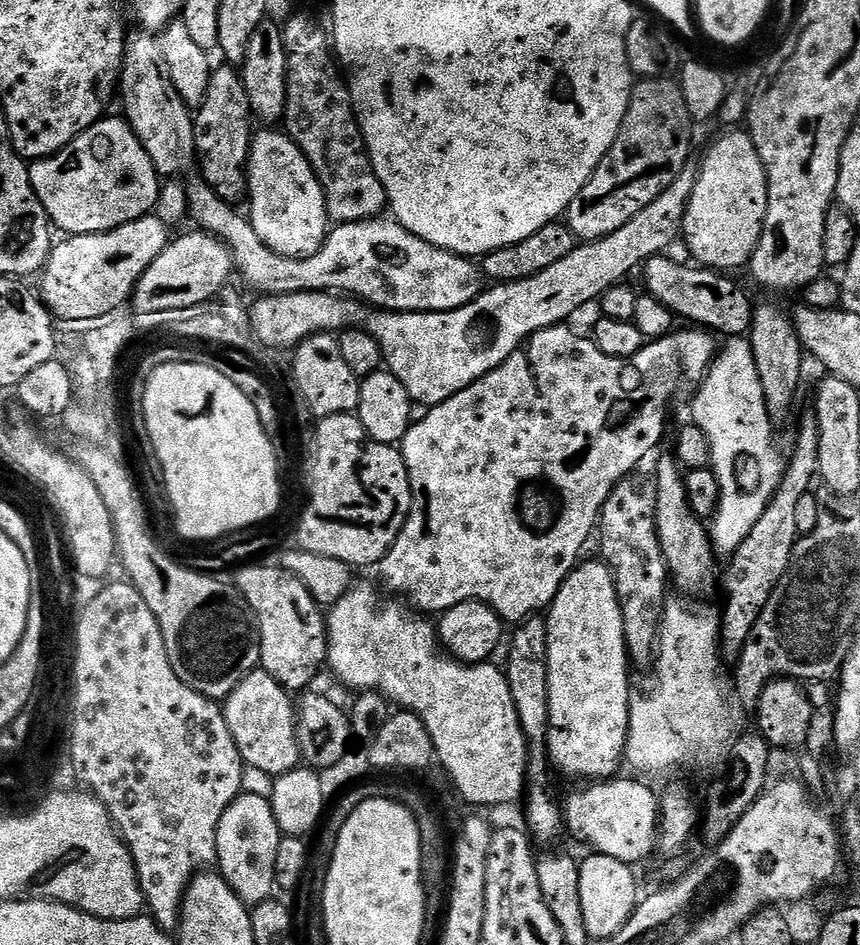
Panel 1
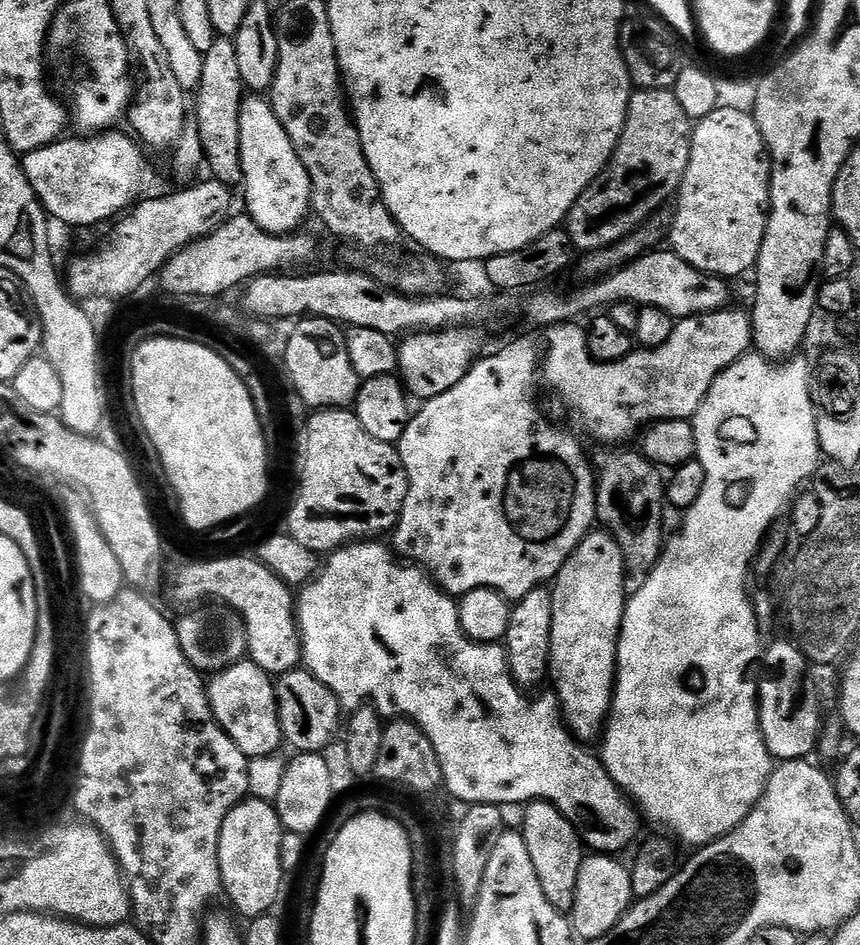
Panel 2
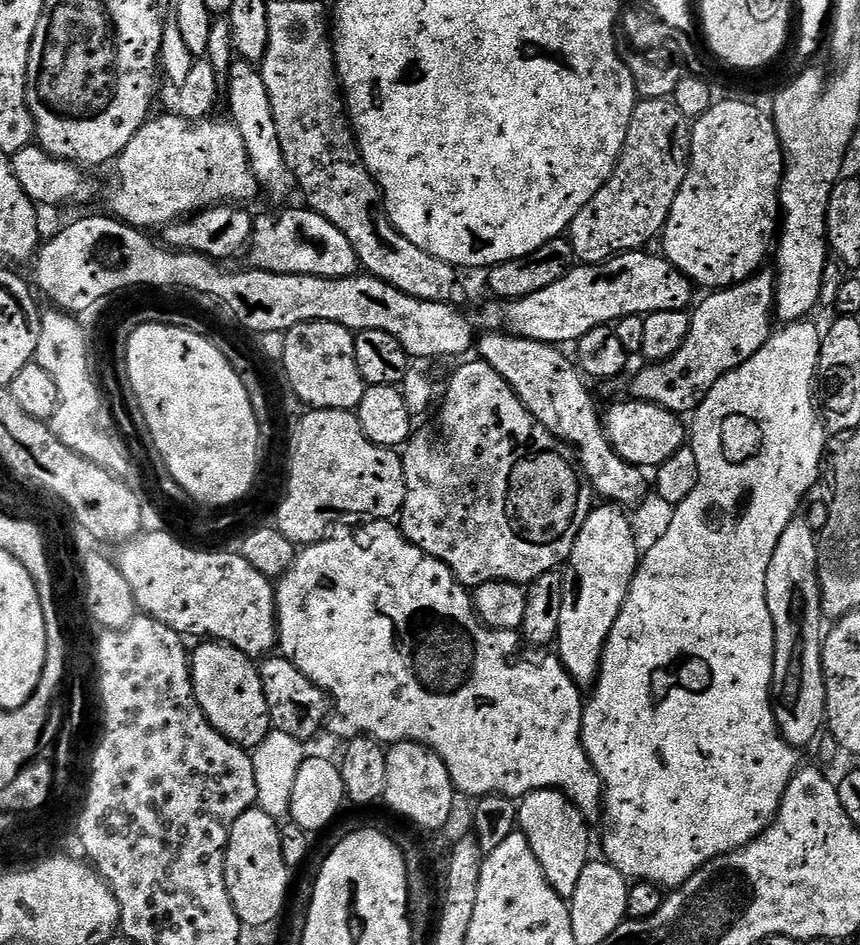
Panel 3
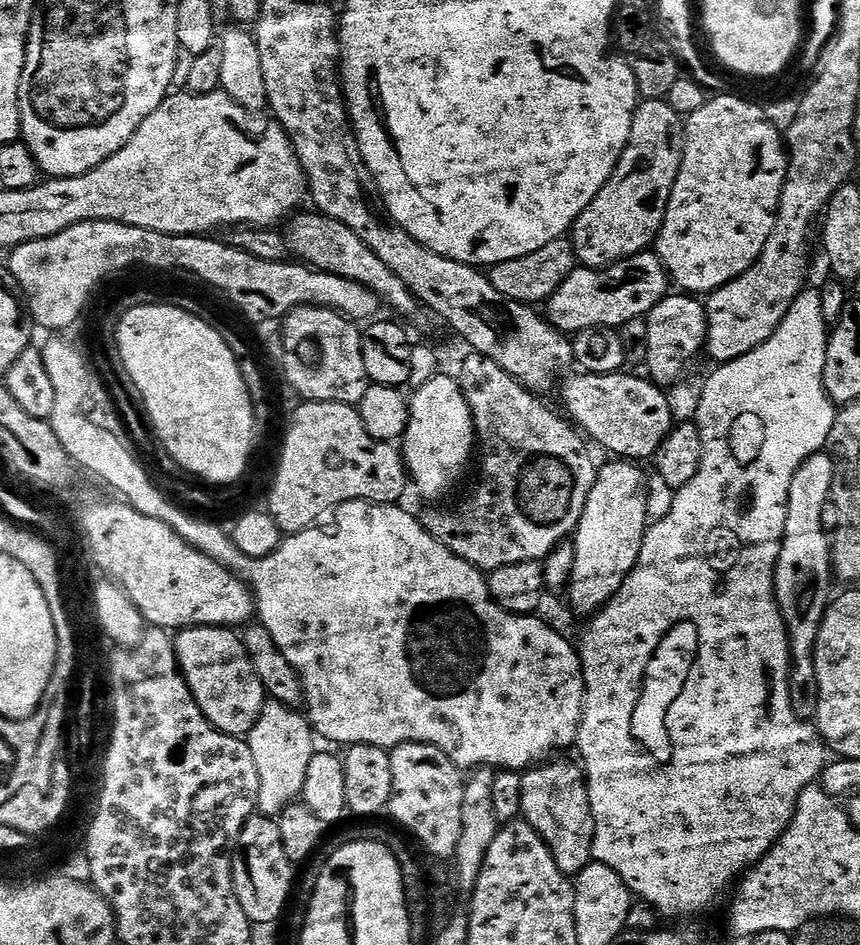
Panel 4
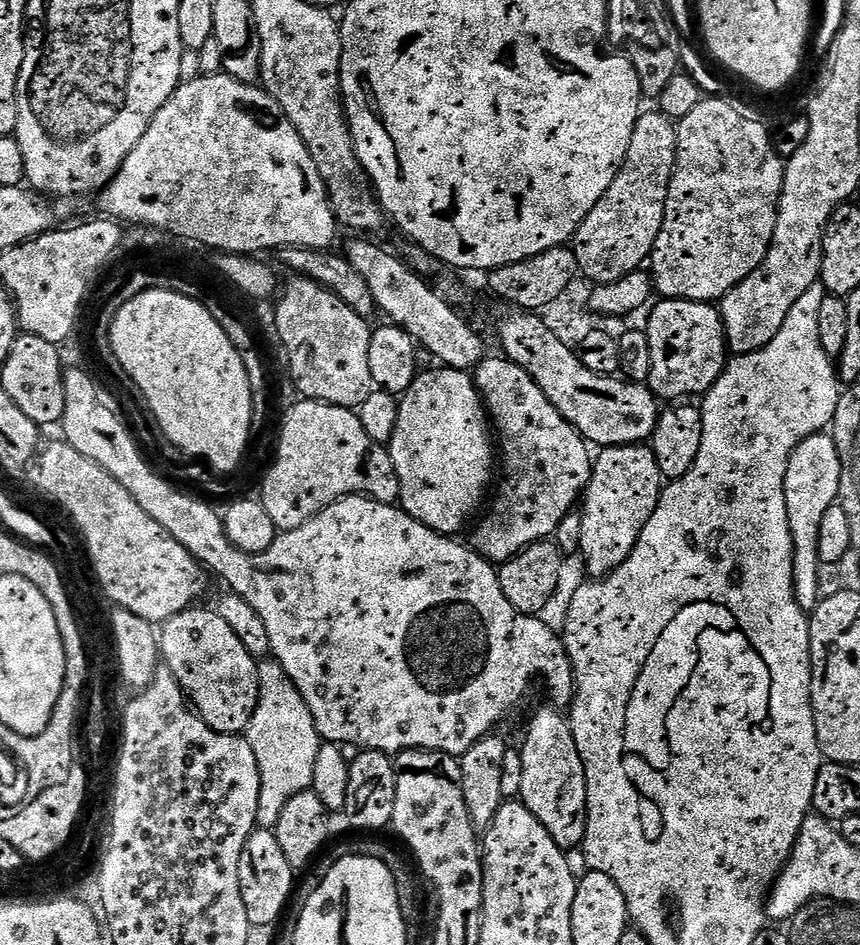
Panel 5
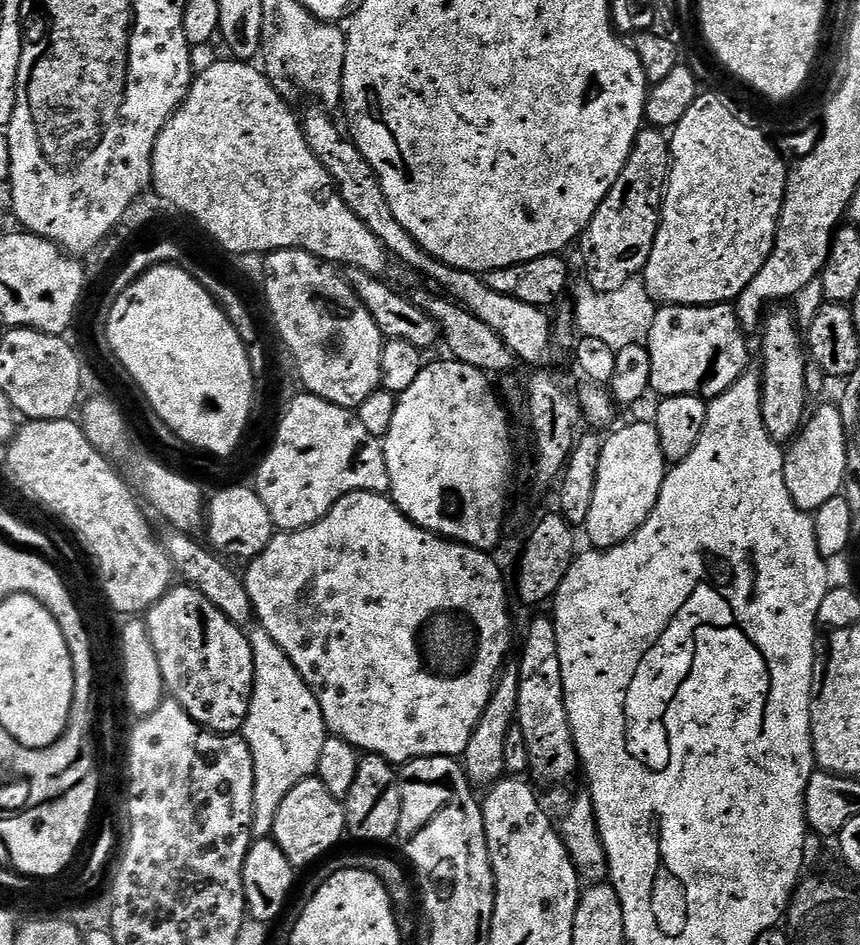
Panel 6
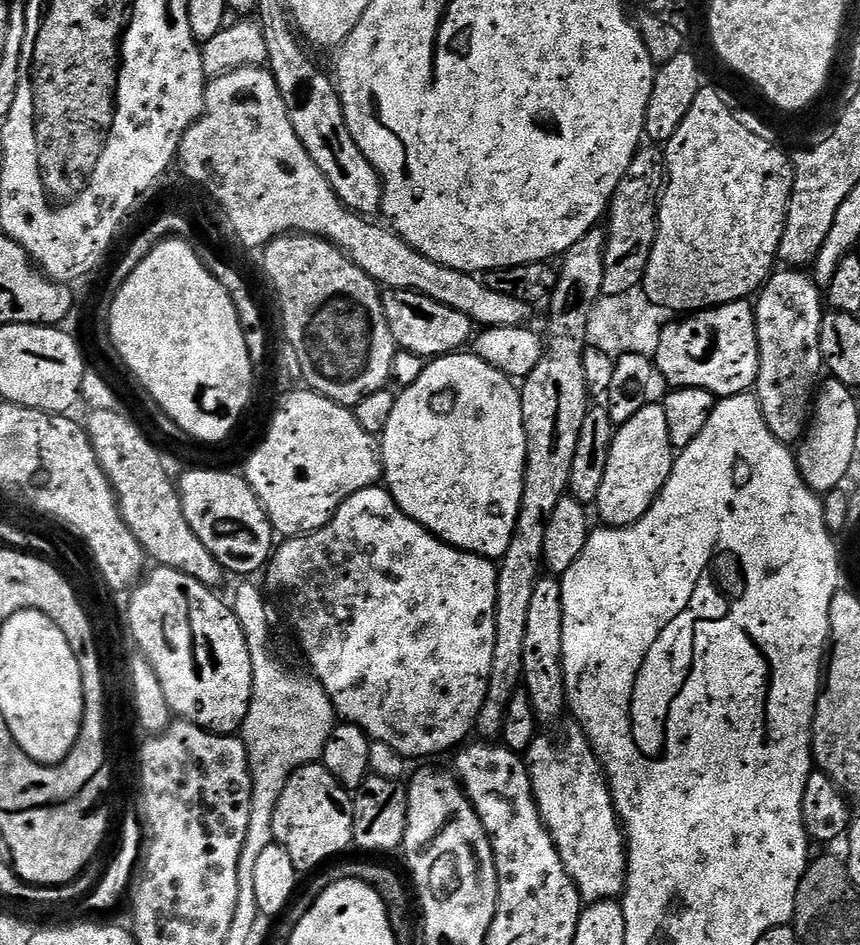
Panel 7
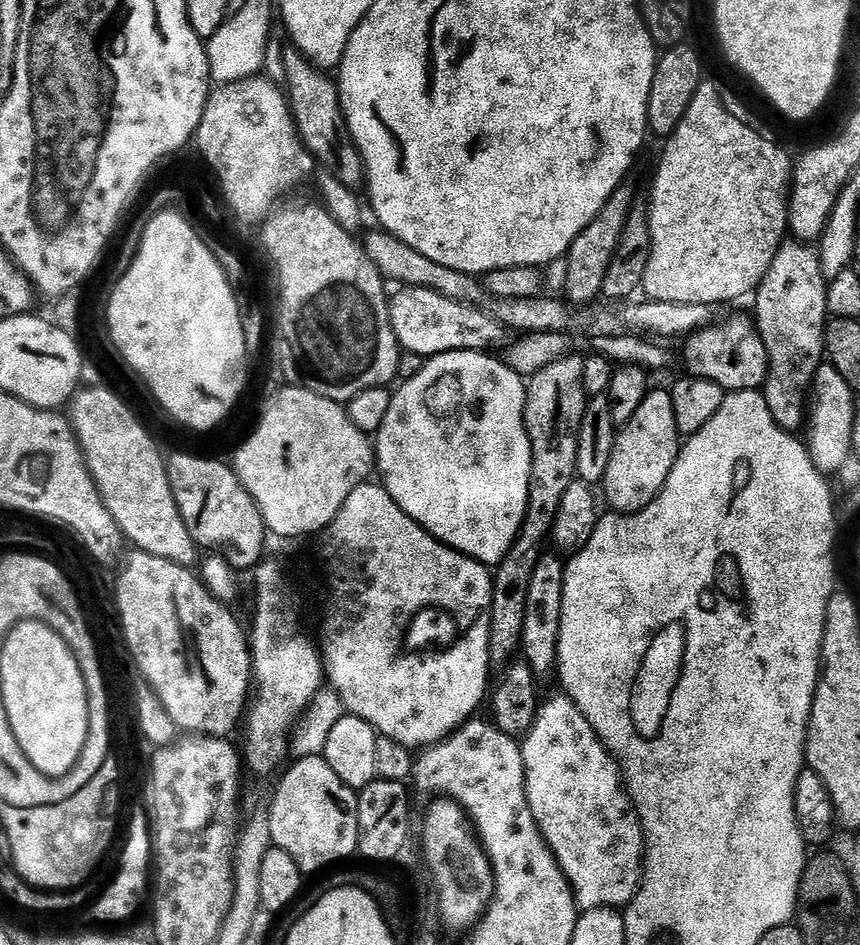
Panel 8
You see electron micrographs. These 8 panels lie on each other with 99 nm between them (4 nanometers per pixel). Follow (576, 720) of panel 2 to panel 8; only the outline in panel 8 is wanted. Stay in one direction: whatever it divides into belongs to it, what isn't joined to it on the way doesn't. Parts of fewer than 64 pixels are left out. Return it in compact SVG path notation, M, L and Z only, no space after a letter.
M648 391L646 398L642 398L642 406L638 406L634 418L630 418L625 428L619 429L616 445L610 454L610 466L606 466L602 491L612 507L609 509L616 514L641 512L662 490L666 478L670 478L670 470L674 470L674 462L680 456L681 447L682 437L678 430L678 422L674 418L673 393Z

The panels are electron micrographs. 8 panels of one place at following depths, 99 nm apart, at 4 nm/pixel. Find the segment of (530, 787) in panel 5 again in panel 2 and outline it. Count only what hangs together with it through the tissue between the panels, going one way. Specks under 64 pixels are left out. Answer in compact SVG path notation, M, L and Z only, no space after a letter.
M534 800L527 805L522 835L526 842L526 851L530 853L530 858L534 861L534 870L538 874L539 884L542 885L542 894L546 894L550 906L554 906L562 913L571 913L574 906L574 894L578 890L578 870L582 870L582 862L586 855L583 840L574 830L572 823L553 804L547 804L545 800Z

